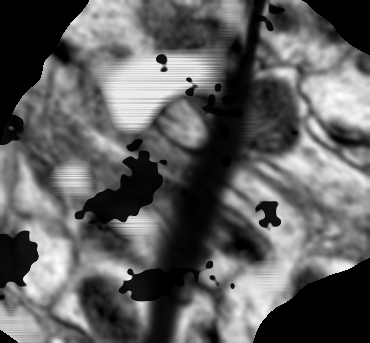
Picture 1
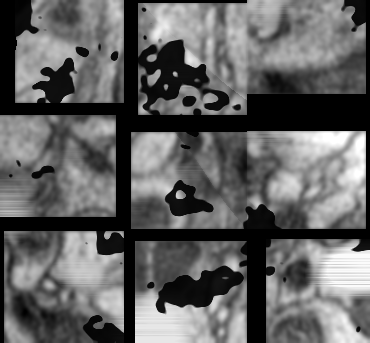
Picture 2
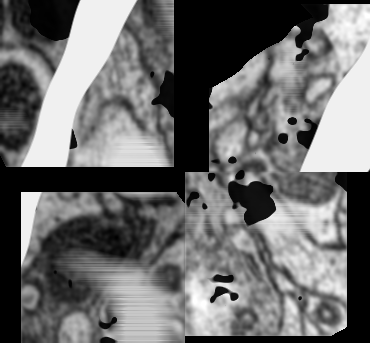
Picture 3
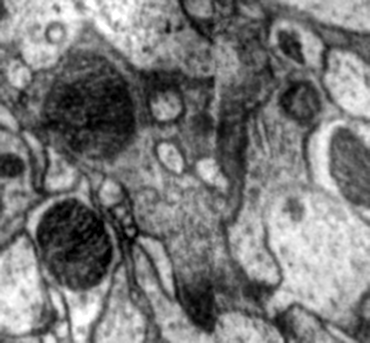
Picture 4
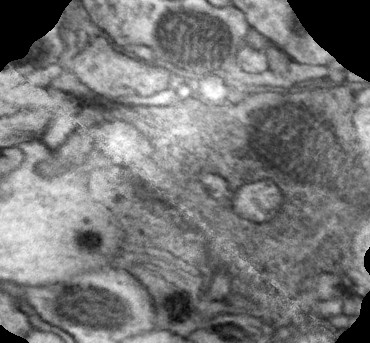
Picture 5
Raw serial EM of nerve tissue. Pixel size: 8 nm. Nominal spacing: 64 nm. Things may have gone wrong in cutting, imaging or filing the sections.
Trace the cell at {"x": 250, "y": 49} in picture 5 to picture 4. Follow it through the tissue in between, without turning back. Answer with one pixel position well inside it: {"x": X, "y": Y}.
{"x": 59, "y": 175}

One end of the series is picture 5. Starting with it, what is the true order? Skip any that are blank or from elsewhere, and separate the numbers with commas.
5, 1, 4, 3, 2

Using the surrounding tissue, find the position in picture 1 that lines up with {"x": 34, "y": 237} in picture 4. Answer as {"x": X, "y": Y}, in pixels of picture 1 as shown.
{"x": 292, "y": 79}

